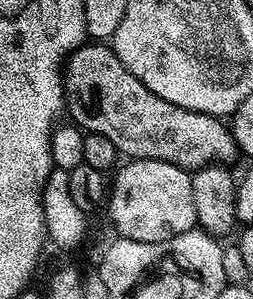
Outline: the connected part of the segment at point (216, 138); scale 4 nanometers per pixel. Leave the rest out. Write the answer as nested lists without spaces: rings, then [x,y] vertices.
[[[88,41],[83,47],[77,47],[67,56],[62,67],[64,81],[64,101],[67,114],[72,114],[71,122],[81,131],[89,135],[101,135],[115,145],[117,152],[129,160],[153,159],[166,161],[170,165],[178,165],[183,171],[193,172],[199,167],[207,167],[209,163],[228,161],[231,155],[237,154],[236,143],[232,139],[229,124],[223,118],[187,111],[178,105],[170,105],[170,101],[162,101],[122,61],[111,46],[104,41]]]

